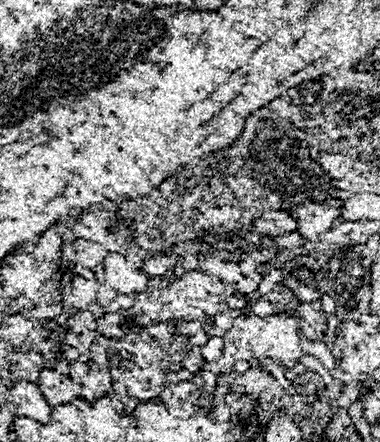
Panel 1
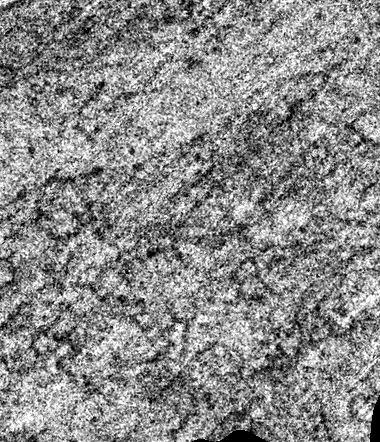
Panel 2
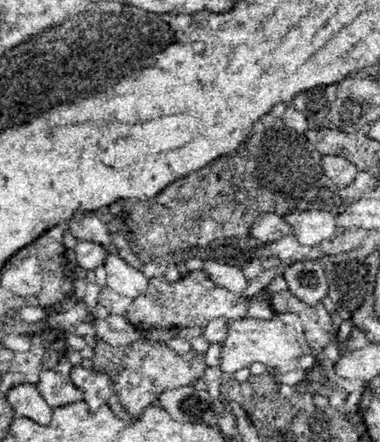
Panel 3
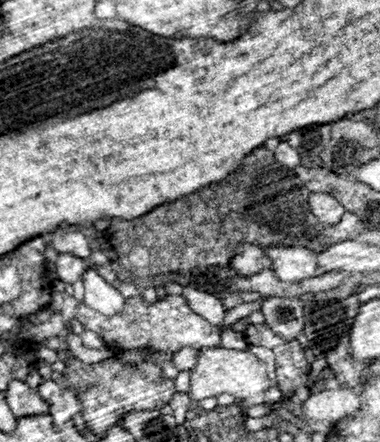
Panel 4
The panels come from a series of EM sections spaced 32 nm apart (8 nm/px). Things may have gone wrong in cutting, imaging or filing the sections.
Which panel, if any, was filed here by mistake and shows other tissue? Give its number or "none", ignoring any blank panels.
none

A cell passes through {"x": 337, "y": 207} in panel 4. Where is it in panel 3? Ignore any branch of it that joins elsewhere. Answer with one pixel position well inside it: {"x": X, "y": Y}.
{"x": 338, "y": 169}

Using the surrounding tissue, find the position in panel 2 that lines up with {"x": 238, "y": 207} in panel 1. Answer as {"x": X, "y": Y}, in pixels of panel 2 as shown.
{"x": 216, "y": 194}

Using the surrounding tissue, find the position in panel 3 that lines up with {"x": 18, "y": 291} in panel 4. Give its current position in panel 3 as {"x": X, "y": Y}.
{"x": 41, "y": 282}

